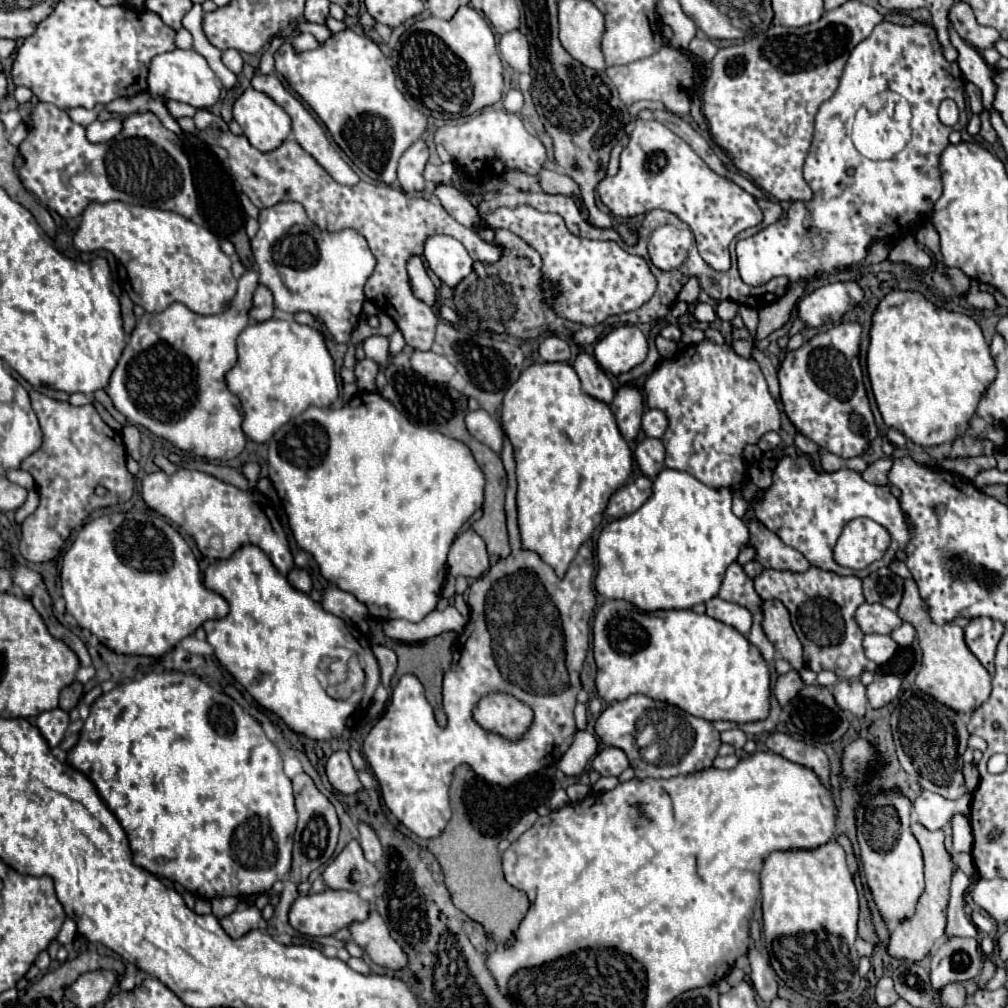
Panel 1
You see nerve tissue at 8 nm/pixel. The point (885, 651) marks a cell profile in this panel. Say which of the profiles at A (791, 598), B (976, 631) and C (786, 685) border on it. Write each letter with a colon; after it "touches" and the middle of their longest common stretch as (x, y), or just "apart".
A: touches (866, 654)
B: apart
C: apart

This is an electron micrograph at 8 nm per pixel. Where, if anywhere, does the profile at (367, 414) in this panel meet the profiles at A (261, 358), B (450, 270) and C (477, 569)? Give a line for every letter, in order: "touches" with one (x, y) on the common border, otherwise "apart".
A: touches (298, 415)
B: apart
C: touches (448, 552)

